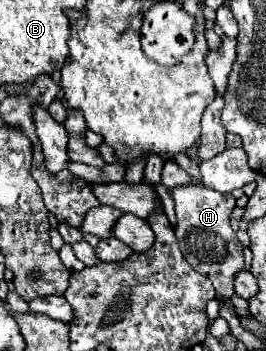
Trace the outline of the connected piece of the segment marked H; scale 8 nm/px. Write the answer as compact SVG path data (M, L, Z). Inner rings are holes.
M202 183L194 185L178 185L170 191L176 209L176 225L174 233L180 245L184 259L196 269L200 275L206 275L216 289L218 297L234 295L234 275L244 269L242 245L236 239L236 233L230 227L230 211L236 205L232 195L218 193L214 189L204 187Z

